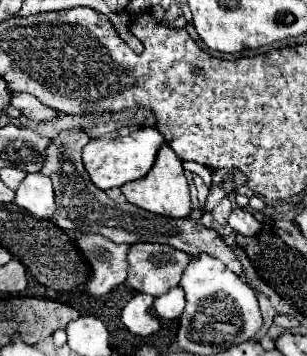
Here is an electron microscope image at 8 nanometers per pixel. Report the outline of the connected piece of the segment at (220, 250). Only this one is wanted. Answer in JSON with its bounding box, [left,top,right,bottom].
[43,131,241,275]

